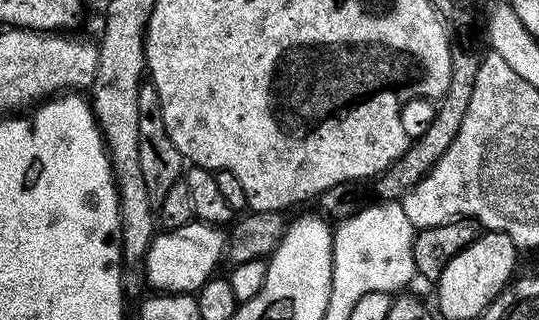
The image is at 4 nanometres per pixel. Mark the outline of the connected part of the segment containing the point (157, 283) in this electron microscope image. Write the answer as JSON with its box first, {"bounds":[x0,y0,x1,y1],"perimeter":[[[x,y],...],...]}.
{"bounds":[146,222,228,293],"perimeter":[[[191,222],[179,228],[159,231],[146,251],[146,283],[158,292],[197,293],[219,271],[218,263],[222,256],[224,260],[227,248],[228,240],[223,229],[212,224]]]}

